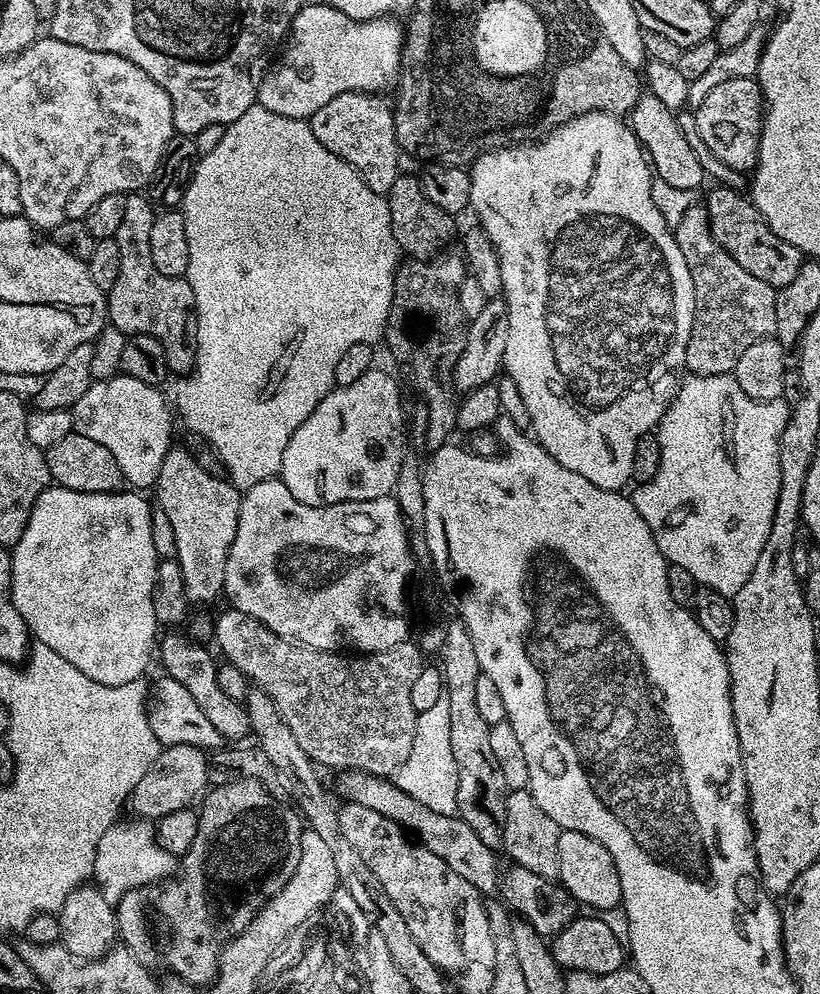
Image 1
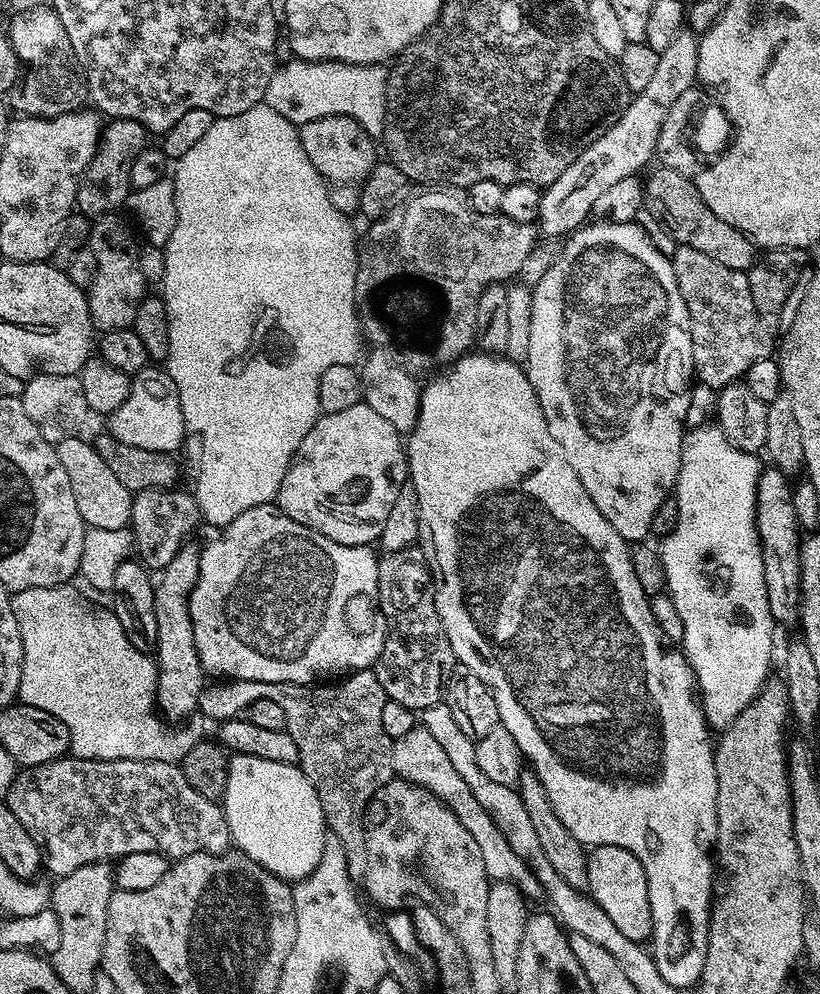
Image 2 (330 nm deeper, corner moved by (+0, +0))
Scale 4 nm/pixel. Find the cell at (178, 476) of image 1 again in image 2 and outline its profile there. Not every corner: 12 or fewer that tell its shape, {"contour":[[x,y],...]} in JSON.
{"contour":[[199,543],[159,573],[154,610],[156,703],[165,717],[197,711],[206,673],[188,596]]}

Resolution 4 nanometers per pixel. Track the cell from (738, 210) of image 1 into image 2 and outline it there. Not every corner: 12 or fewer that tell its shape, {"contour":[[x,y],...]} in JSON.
{"contour":[[659,166],[647,211],[677,245],[739,272],[757,245],[702,202],[689,177]]}

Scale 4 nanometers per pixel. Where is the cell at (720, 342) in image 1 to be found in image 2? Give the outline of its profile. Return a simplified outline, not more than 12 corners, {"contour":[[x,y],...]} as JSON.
{"contour":[[670,259],[695,379],[717,390],[774,352],[747,271]]}

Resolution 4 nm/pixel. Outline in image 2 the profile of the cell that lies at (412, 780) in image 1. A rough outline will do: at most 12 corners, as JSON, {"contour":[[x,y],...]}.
{"contour":[[417,724],[393,741],[399,779],[430,790],[470,831],[491,881],[531,903],[544,887]]}

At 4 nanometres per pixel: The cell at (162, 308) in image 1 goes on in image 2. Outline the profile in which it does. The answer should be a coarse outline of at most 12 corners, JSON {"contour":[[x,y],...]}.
{"contour":[[120,214],[95,217],[86,247],[93,329],[131,326],[146,281]]}

